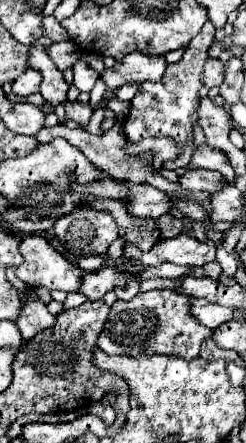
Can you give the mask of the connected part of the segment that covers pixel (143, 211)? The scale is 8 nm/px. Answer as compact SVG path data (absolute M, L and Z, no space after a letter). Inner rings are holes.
M129 184L129 212L139 218L159 218L169 214L175 206L171 194L165 194L153 186Z

